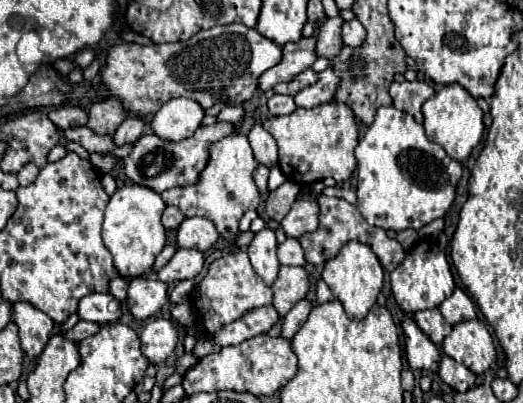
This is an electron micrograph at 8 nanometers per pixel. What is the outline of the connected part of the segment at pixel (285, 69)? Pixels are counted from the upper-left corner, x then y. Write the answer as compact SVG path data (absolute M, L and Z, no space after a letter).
M314 37L300 39L298 43L284 45L282 47L282 61L260 75L258 87L262 91L268 91L280 81L292 81L298 73L302 73L304 69L308 69L316 61L314 47L316 47Z

